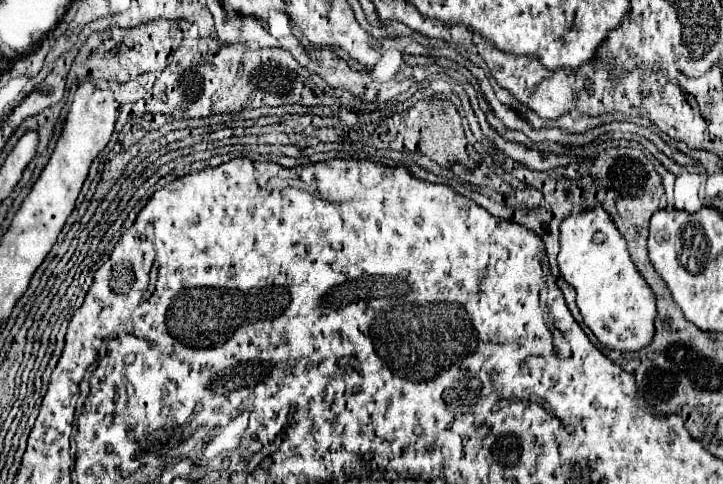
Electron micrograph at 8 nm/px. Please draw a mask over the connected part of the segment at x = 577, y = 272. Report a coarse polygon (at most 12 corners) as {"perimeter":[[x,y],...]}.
{"perimeter":[[600,205],[560,223],[558,265],[600,343],[652,341],[654,293]]}

